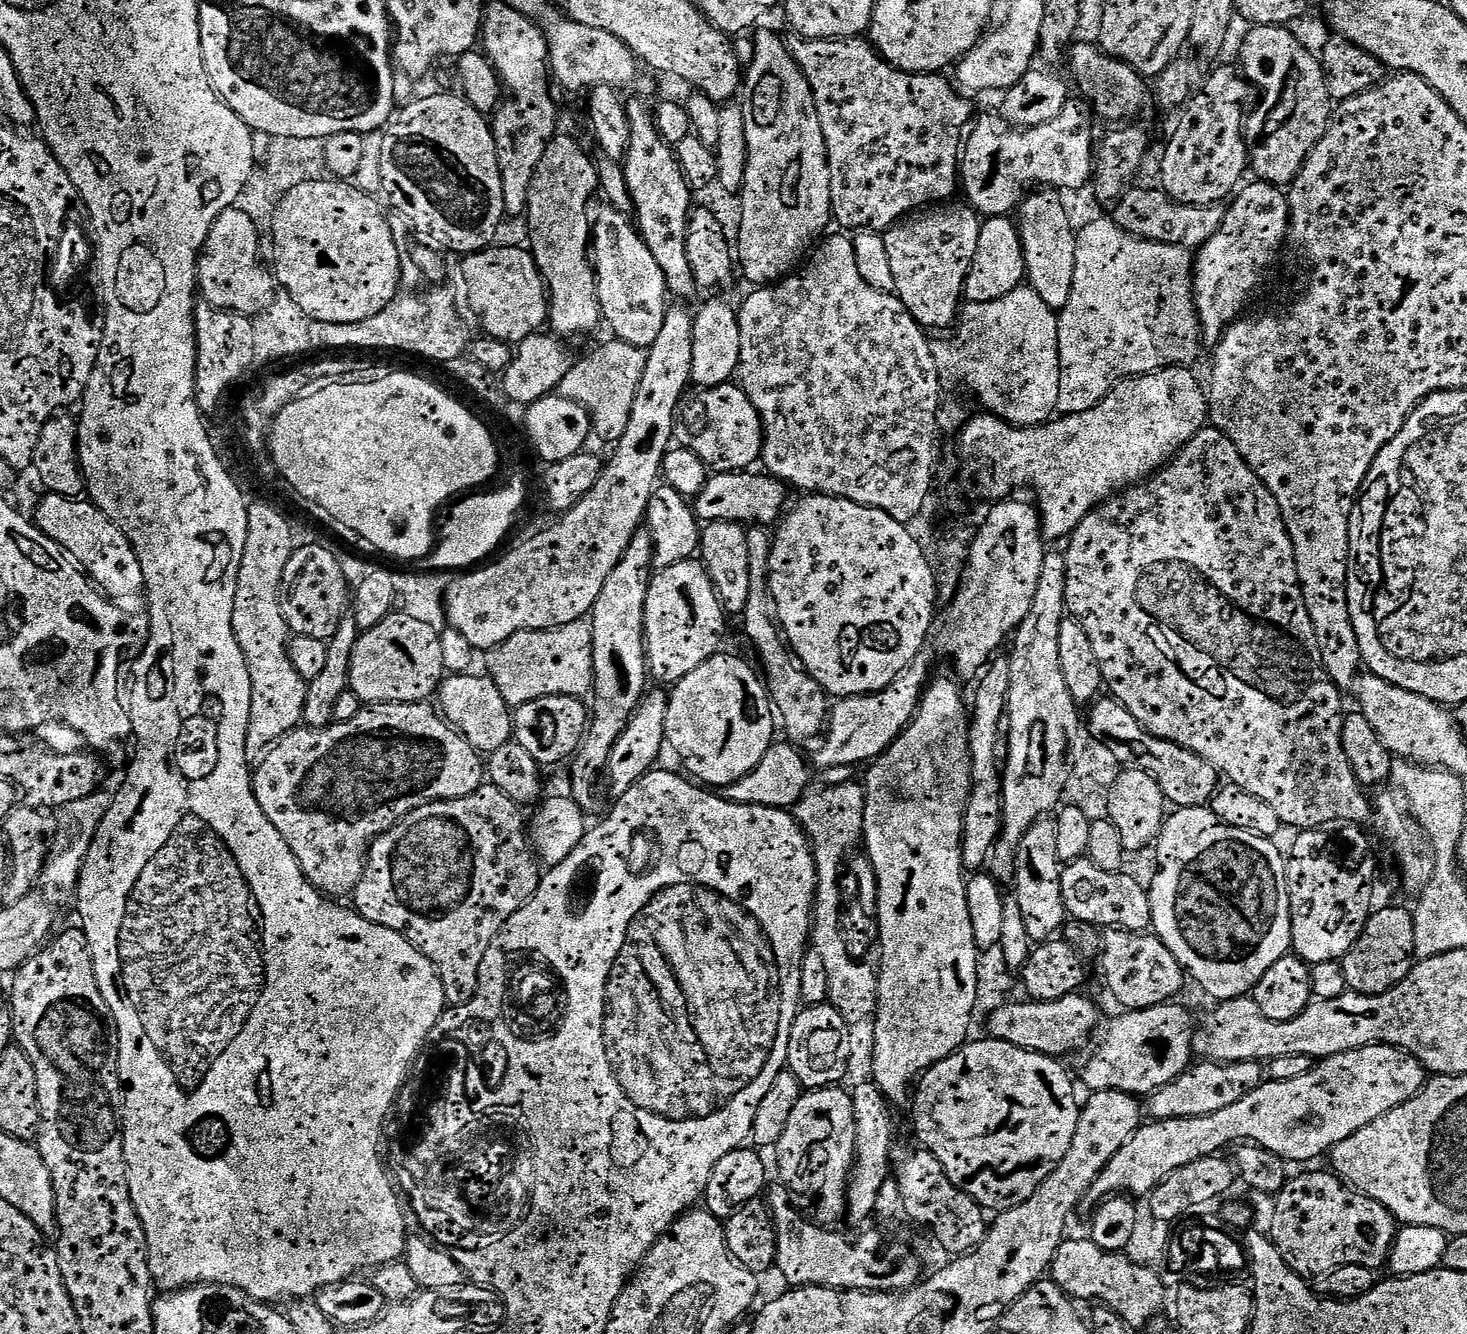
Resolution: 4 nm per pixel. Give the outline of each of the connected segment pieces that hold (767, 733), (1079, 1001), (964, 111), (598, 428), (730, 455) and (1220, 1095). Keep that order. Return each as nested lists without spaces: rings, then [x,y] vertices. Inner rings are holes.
[[[668,708],[665,717],[665,743],[685,761],[684,766],[693,779],[710,788],[730,788],[755,771],[774,743],[776,732],[776,728],[768,726],[768,720],[760,720],[758,724],[754,724],[746,718],[738,718],[732,722],[738,722],[732,724],[732,732],[716,734],[712,738],[704,736],[702,742],[702,738],[694,732],[694,726],[690,726],[690,716],[676,716],[674,708]]]
[[[1075,994],[1058,1001],[1042,1001],[1040,1003],[1025,1002],[1026,1004],[1009,1004],[1004,1002],[1000,1008],[991,1014],[988,1028],[993,1037],[1002,1042],[1010,1042],[1027,1052],[1039,1052],[1042,1056],[1065,1058],[1071,1052],[1076,1052],[1092,1036],[1096,1023],[1100,1020],[1100,1012],[1092,1000],[1087,1000],[1084,994]]]
[[[860,48],[858,53],[860,56],[852,56],[852,76],[848,76],[848,112],[815,111],[814,116],[822,126],[828,151],[835,223],[844,228],[884,234],[899,225],[899,220],[907,212],[939,205],[936,203],[950,199],[956,188],[958,192],[962,153],[960,139],[965,139],[974,113],[968,105],[971,103],[957,91],[951,79],[943,80],[944,76],[940,74],[901,72],[875,51]]]
[[[615,338],[602,345],[590,356],[577,359],[559,384],[556,394],[582,405],[593,421],[593,433],[609,444],[619,441],[632,413],[631,402],[645,370],[647,353],[633,344]]]
[[[726,383],[687,395],[673,425],[673,437],[681,449],[686,449],[713,473],[743,473],[759,463],[764,447],[763,424],[757,408],[750,402],[743,387]]]
[[[1256,1062],[1231,1065],[1207,1063],[1196,1071],[1185,1071],[1172,1084],[1151,1097],[1153,1117],[1156,1120],[1189,1120],[1192,1117],[1212,1116],[1218,1110],[1240,1101],[1264,1080],[1261,1070],[1263,1067]]]

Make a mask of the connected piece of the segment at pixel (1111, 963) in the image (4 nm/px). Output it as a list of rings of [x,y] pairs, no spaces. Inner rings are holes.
[[[1108,930],[1103,933],[1104,980],[1112,991],[1112,996],[1120,1004],[1125,1004],[1128,1010],[1152,1008],[1159,1004],[1167,1004],[1177,999],[1176,995],[1184,988],[1186,973],[1180,963],[1170,954],[1160,937],[1142,932],[1125,932],[1123,930]]]

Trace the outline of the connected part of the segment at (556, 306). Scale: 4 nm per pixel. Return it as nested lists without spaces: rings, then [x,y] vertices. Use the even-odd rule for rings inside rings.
[[[557,135],[532,176],[526,215],[528,236],[532,239],[530,251],[550,293],[552,324],[564,338],[592,332],[602,324],[600,291],[596,288],[596,269],[590,255],[594,220],[588,217],[588,207],[600,191],[598,164],[574,137]]]

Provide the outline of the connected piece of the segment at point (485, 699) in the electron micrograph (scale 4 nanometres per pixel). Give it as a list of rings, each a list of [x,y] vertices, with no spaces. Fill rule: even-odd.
[[[451,675],[440,686],[442,692],[441,711],[445,719],[464,737],[465,740],[479,753],[498,753],[510,740],[513,739],[516,726],[512,724],[511,709],[499,690],[494,685],[494,680],[489,677],[472,677]]]

